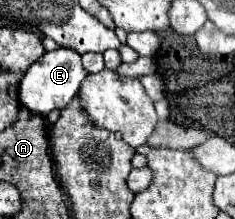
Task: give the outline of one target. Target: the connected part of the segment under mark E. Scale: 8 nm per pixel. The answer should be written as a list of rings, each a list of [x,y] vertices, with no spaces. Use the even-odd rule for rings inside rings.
[[[63,47],[55,51],[47,51],[39,61],[35,61],[27,69],[25,79],[19,85],[21,105],[25,105],[31,111],[31,115],[39,115],[39,117],[49,115],[53,109],[63,109],[77,95],[85,75],[89,73],[81,65],[81,55],[77,51]]]

